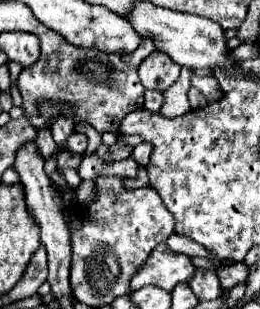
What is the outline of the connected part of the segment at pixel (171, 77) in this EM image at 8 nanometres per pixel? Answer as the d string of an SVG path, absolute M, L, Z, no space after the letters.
M153 51L149 57L145 57L145 61L141 61L139 79L145 89L165 91L169 85L173 85L177 81L179 71L181 71L181 67L173 65L173 61L169 61L169 57L165 57L165 53Z

